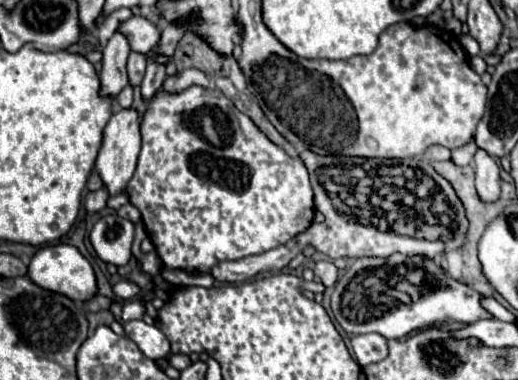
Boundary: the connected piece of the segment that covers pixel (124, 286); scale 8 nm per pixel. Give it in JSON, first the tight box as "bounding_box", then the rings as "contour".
{"bounding_box":[113,280,141,300],"contour":[[[122,280],[113,285],[113,292],[121,300],[129,300],[139,295],[141,290],[134,283],[128,280]]]}

